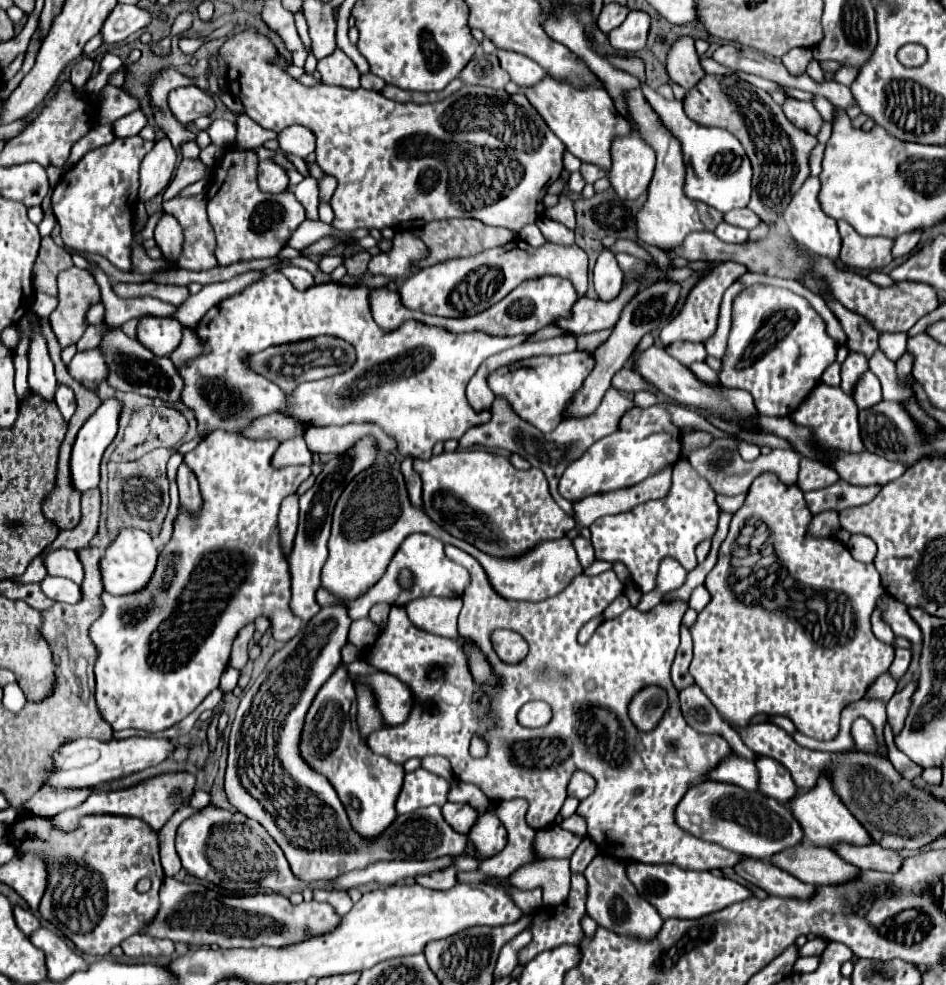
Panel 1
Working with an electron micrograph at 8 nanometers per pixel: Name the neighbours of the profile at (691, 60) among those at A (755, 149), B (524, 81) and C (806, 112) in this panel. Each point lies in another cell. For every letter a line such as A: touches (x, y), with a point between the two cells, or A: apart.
A: touches (696, 83)
B: apart
C: apart

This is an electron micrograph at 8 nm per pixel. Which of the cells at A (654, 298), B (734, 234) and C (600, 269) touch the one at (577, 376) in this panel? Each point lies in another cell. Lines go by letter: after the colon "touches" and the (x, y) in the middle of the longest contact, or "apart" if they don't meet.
A: touches (581, 386)
B: apart
C: apart

